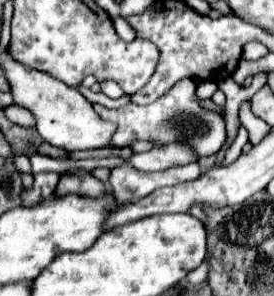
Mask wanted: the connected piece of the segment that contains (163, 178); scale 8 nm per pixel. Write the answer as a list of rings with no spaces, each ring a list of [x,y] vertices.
[[[123,162],[121,166],[111,168],[109,186],[119,202],[135,202],[139,198],[145,198],[157,188],[175,186],[185,180],[195,180],[199,174],[201,170],[197,162],[185,166],[173,166],[163,172],[141,172],[133,168],[129,162]]]

